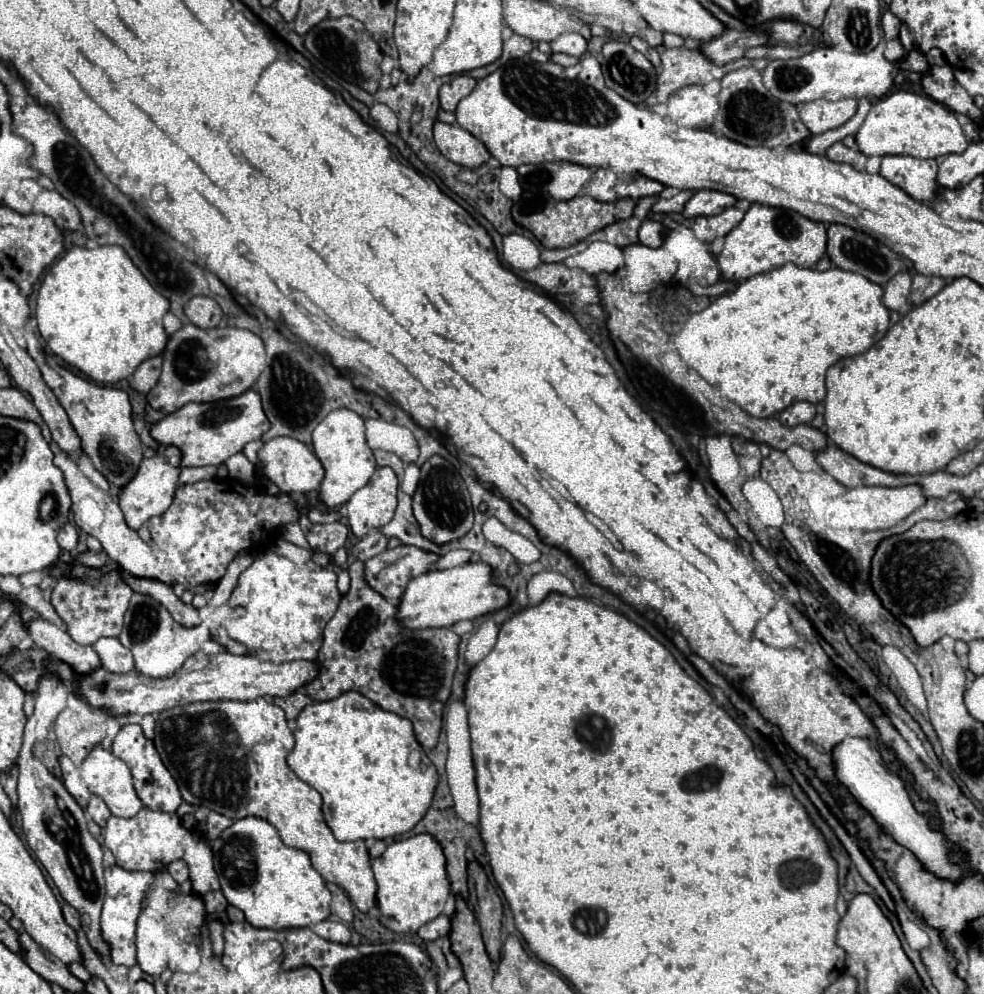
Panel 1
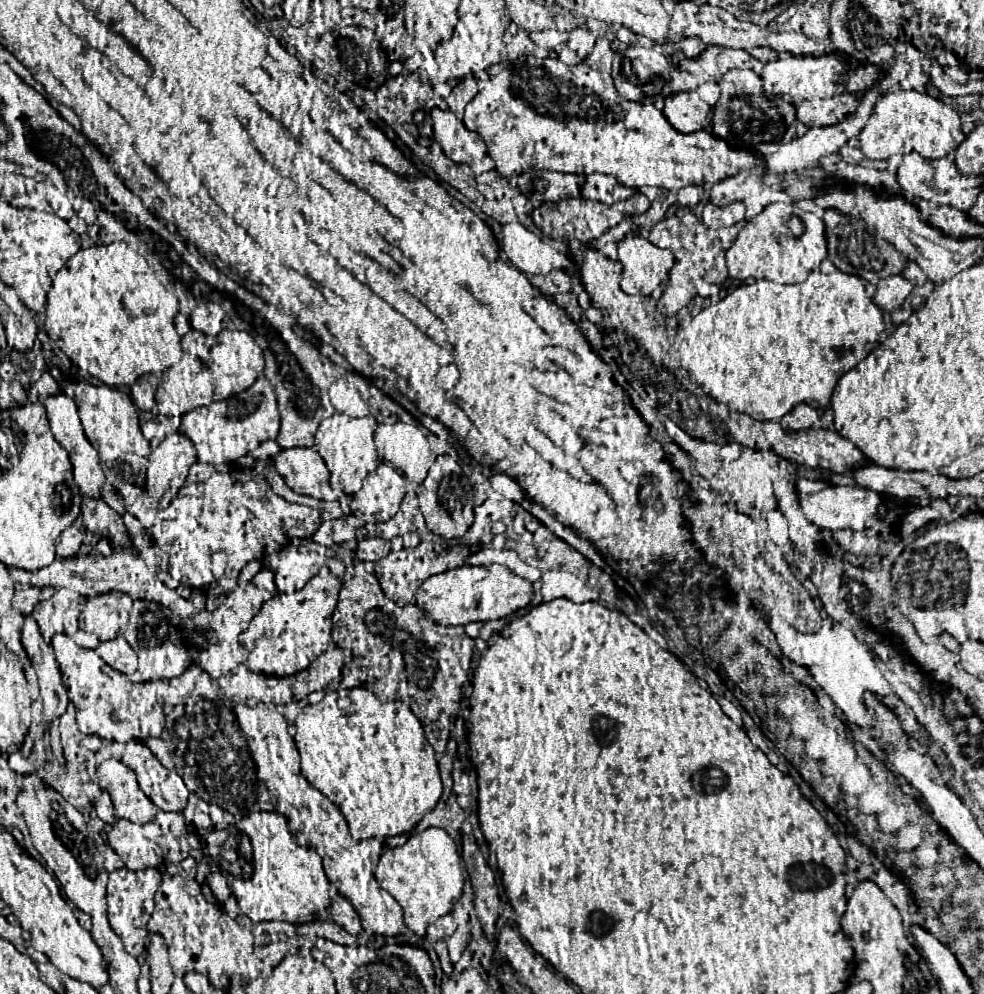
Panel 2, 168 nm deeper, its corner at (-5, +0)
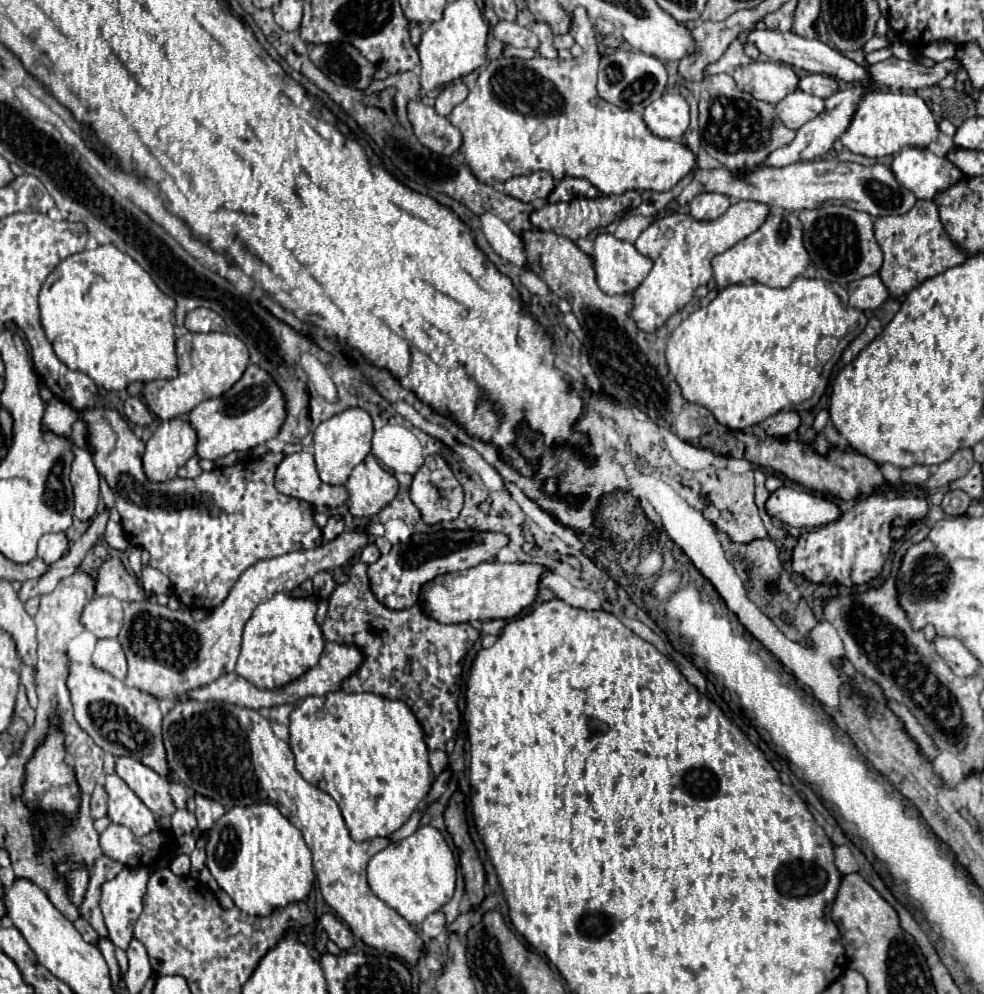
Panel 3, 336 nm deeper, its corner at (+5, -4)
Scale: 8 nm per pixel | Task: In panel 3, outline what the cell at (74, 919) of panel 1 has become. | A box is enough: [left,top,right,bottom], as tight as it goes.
[73,917,99,945]

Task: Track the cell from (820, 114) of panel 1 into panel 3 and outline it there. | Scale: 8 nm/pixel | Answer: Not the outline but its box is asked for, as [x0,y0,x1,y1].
[775,91,825,129]

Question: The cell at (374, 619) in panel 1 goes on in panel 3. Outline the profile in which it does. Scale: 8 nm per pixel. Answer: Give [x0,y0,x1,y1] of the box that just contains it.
[321,563,479,753]

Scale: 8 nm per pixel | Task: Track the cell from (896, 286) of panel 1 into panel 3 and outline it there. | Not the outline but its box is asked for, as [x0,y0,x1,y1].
[847,275,889,311]

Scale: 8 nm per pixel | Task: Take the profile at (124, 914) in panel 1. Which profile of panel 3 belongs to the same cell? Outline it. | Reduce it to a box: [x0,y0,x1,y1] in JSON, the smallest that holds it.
[99,867,151,949]

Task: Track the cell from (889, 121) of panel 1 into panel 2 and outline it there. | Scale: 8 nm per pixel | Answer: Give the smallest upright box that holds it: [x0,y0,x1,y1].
[855,87,963,159]

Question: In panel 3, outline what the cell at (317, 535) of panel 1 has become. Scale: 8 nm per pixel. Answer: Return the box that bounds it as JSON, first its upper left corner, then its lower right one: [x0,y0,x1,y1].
[323,515,345,541]

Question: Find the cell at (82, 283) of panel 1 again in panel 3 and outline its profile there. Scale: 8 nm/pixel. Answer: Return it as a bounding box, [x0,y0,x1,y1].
[39,245,177,391]

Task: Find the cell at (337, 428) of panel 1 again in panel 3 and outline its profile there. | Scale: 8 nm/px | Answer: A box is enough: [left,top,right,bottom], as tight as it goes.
[313,407,373,485]

